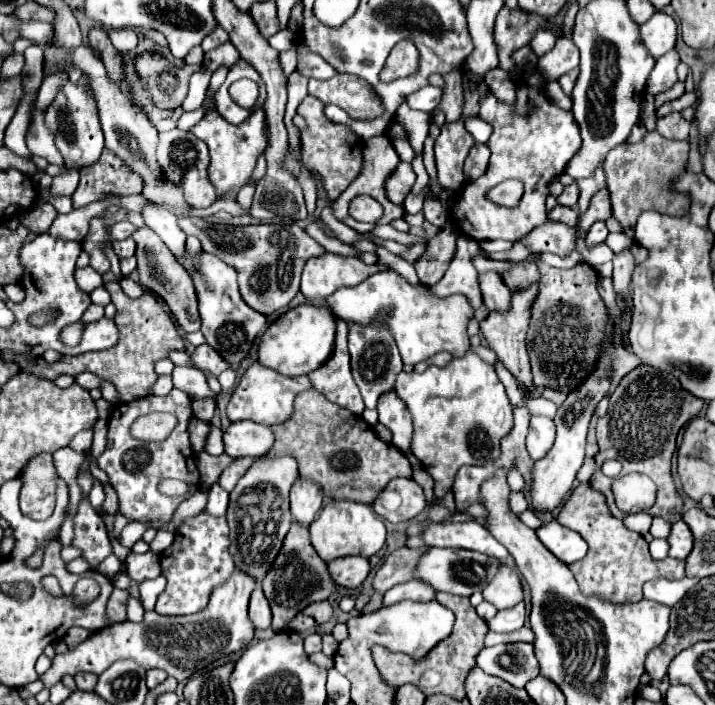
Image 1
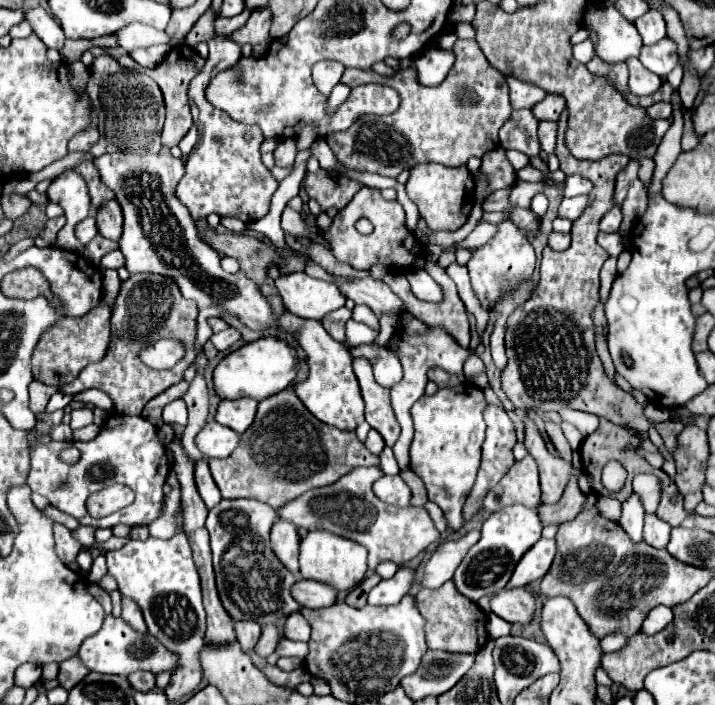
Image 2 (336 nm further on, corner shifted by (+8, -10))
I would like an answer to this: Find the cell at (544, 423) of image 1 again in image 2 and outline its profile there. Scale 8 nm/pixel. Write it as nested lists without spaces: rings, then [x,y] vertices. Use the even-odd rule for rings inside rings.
[[[526,455],[522,461],[516,461],[510,471],[500,479],[500,483],[484,497],[484,511],[496,513],[512,503],[524,507],[540,505],[540,483],[538,483],[538,465],[532,455]]]

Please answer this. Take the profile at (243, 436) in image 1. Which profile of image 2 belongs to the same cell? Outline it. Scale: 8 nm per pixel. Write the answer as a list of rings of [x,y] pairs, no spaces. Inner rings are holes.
[[[208,421],[196,435],[196,447],[208,457],[228,457],[238,447],[240,435],[216,421]]]

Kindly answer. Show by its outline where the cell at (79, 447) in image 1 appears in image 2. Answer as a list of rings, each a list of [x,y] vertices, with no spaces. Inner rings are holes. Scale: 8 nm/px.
[[[86,407],[84,409],[76,409],[70,415],[72,415],[72,421],[70,421],[70,427],[72,429],[80,429],[80,427],[92,423],[92,411],[86,409]]]

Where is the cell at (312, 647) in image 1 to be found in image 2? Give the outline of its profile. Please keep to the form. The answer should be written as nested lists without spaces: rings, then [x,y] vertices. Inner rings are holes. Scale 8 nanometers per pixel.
[[[280,639],[278,647],[276,647],[276,655],[278,657],[298,657],[304,659],[308,653],[308,645],[306,643],[298,643],[298,641],[290,641],[290,639]]]

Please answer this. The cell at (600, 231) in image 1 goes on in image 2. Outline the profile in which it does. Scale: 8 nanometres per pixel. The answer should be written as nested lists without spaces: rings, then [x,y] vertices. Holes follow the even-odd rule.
[[[614,207],[612,211],[608,211],[602,221],[600,221],[600,231],[606,231],[606,233],[616,233],[620,229],[620,223],[622,223],[622,213],[620,213],[620,207]]]

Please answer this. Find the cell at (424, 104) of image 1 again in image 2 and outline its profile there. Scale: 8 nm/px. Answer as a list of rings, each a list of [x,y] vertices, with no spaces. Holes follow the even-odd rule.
[[[432,47],[432,49],[422,49],[416,57],[414,57],[414,65],[418,69],[418,79],[420,83],[432,87],[444,81],[444,77],[448,75],[448,71],[452,69],[456,57],[454,51],[450,49],[440,49],[440,47]]]

